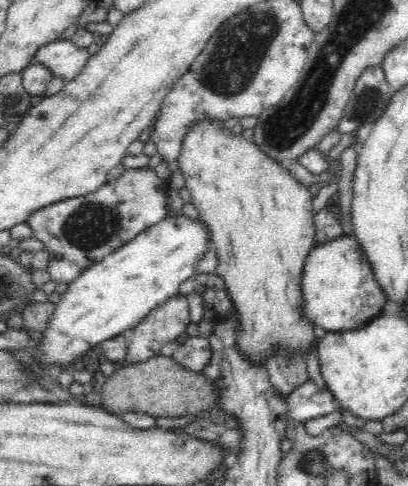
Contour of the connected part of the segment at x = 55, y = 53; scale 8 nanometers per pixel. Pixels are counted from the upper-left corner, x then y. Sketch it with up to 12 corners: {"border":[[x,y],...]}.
{"border":[[70,39],[46,43],[30,63],[75,79],[89,61],[88,48]]}

